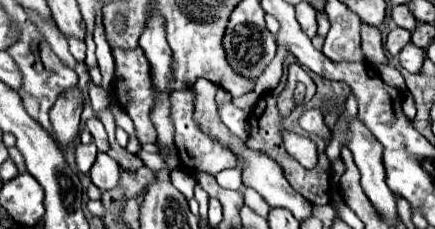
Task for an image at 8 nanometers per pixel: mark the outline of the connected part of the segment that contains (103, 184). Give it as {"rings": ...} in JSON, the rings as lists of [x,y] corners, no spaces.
{"rings":[[[98,153],[90,169],[90,181],[98,189],[104,191],[104,189],[112,189],[114,185],[118,185],[118,177],[120,177],[120,165],[106,153]]]}

